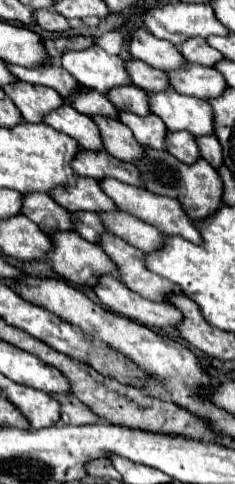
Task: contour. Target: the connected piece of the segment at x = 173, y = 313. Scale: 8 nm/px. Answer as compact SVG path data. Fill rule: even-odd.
M111 274L99 276L93 292L101 300L101 304L111 308L113 312L137 320L139 324L145 324L149 328L175 328L175 324L181 320L181 312L175 310L175 306L167 302L147 300L141 294L127 290L127 286Z

